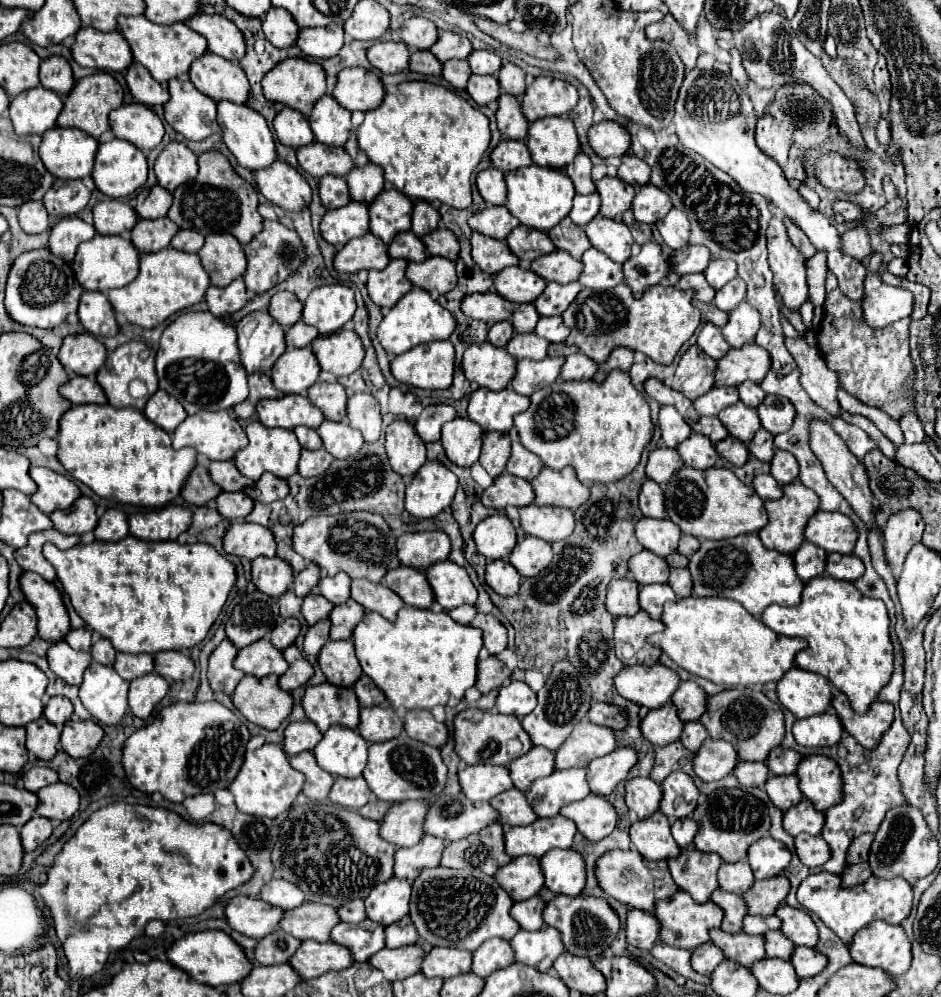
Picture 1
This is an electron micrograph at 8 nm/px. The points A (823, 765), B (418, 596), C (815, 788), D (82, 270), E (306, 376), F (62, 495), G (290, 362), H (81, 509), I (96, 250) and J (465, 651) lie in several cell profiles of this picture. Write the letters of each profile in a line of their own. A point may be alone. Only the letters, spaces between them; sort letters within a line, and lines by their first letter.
A C
B
D I
E G
F
H
J

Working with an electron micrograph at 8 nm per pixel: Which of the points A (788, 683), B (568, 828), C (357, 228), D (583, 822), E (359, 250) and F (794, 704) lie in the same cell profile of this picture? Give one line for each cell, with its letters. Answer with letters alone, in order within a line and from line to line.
A F
B
C
D
E

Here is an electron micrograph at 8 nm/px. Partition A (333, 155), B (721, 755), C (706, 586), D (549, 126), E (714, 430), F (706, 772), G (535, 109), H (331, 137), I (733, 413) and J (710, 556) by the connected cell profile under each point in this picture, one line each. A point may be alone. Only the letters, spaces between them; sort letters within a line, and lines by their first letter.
A
B F
C J
D
E
G
H
I

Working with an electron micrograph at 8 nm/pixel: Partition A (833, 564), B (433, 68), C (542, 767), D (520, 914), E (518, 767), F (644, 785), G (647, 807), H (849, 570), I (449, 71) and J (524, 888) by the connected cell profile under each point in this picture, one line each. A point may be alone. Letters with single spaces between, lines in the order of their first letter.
A H
B
C E
D
F G
I
J

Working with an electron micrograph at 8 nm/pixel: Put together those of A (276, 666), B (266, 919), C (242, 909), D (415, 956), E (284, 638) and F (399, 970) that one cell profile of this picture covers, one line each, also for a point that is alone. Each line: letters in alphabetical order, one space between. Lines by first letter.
A
B C
D F
E

